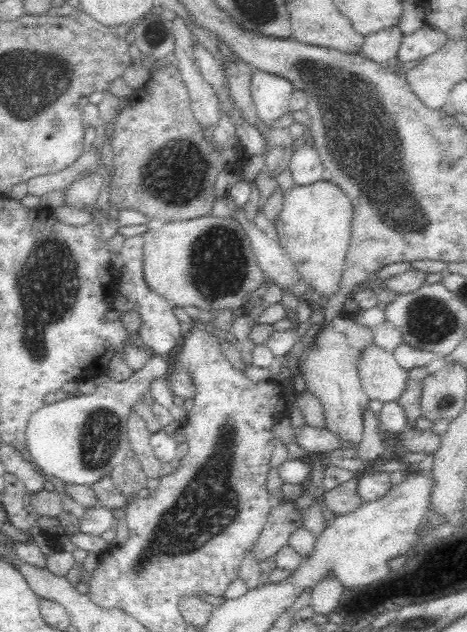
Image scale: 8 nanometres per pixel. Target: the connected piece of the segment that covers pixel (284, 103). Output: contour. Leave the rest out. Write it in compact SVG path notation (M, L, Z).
M253 69L250 91L256 106L259 122L266 132L279 128L277 122L285 113L289 113L290 98L293 90L293 85L289 80L281 78L281 76L274 76L261 70Z

